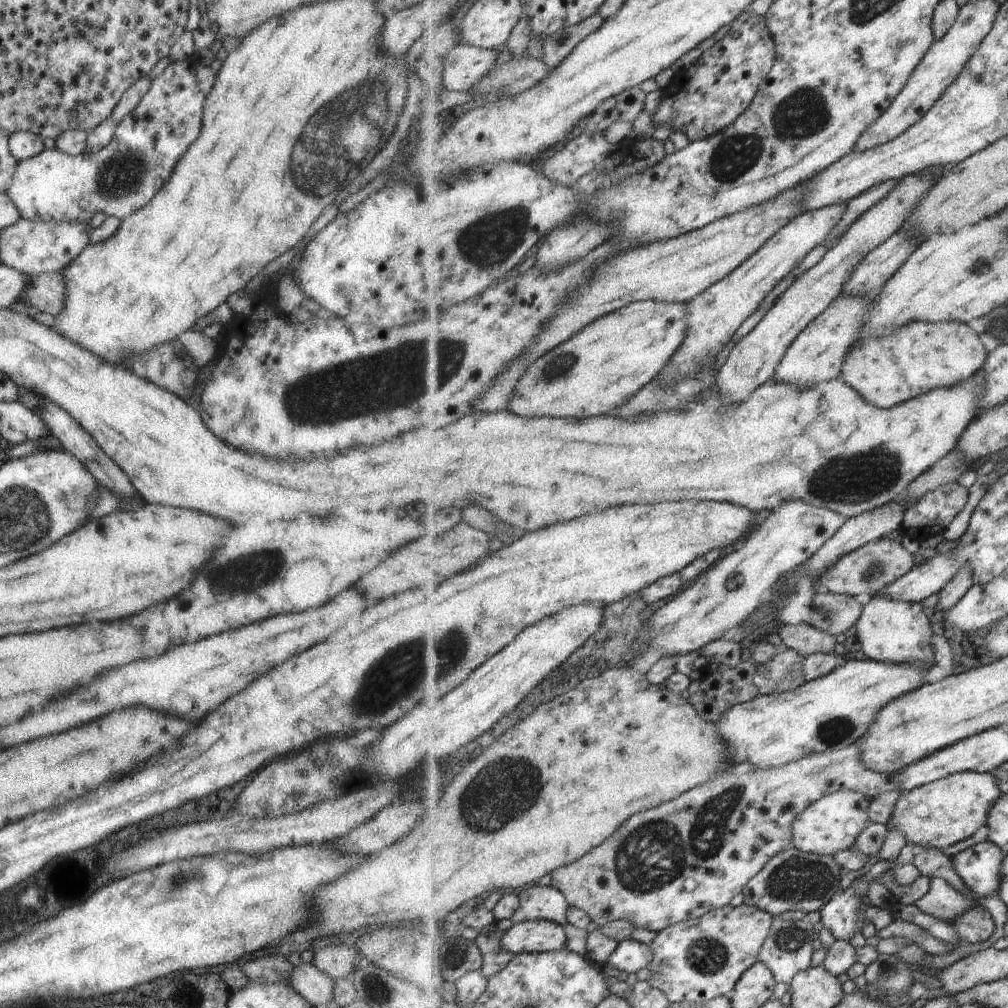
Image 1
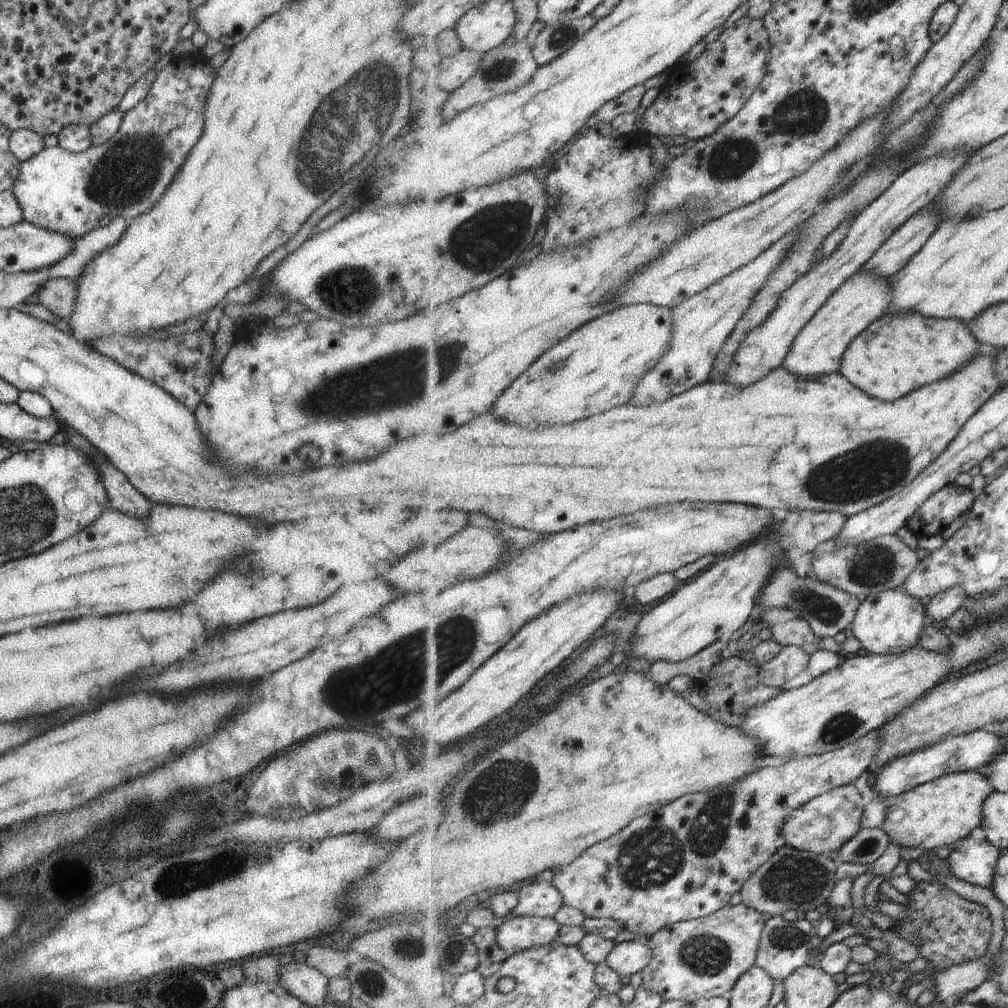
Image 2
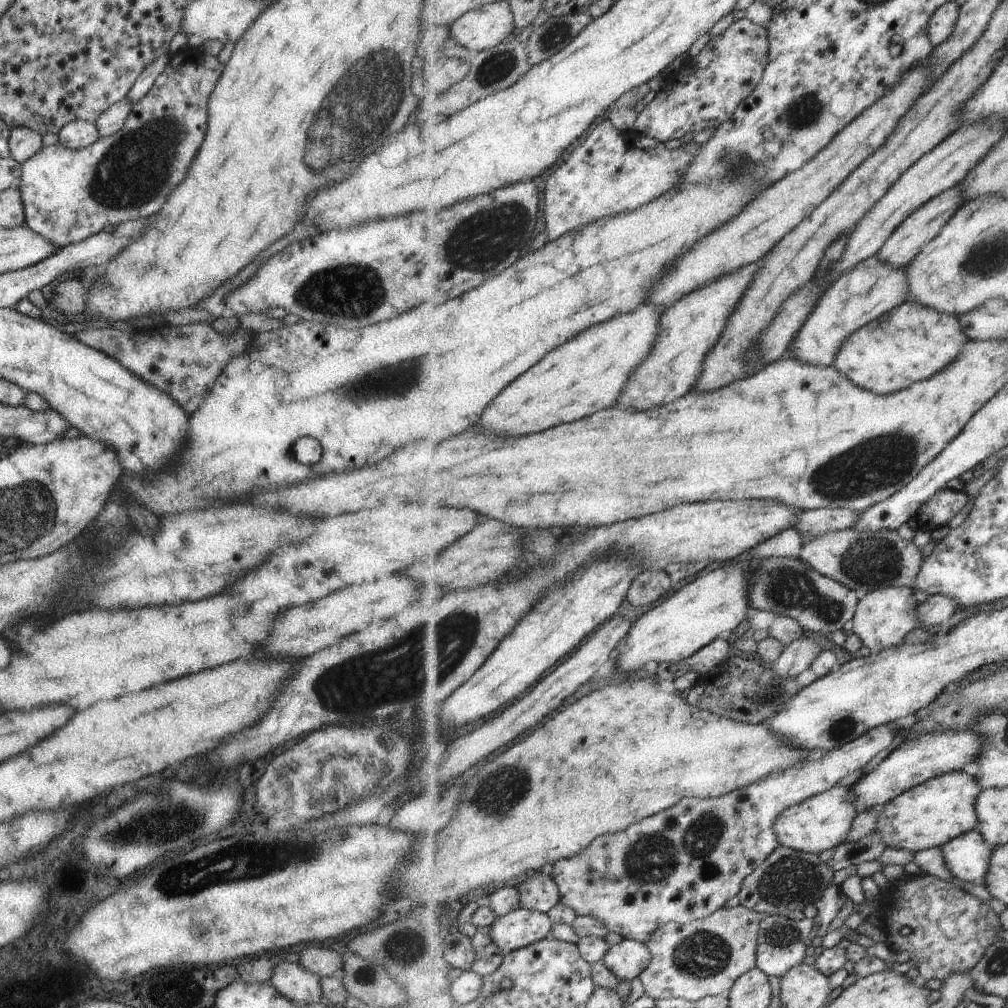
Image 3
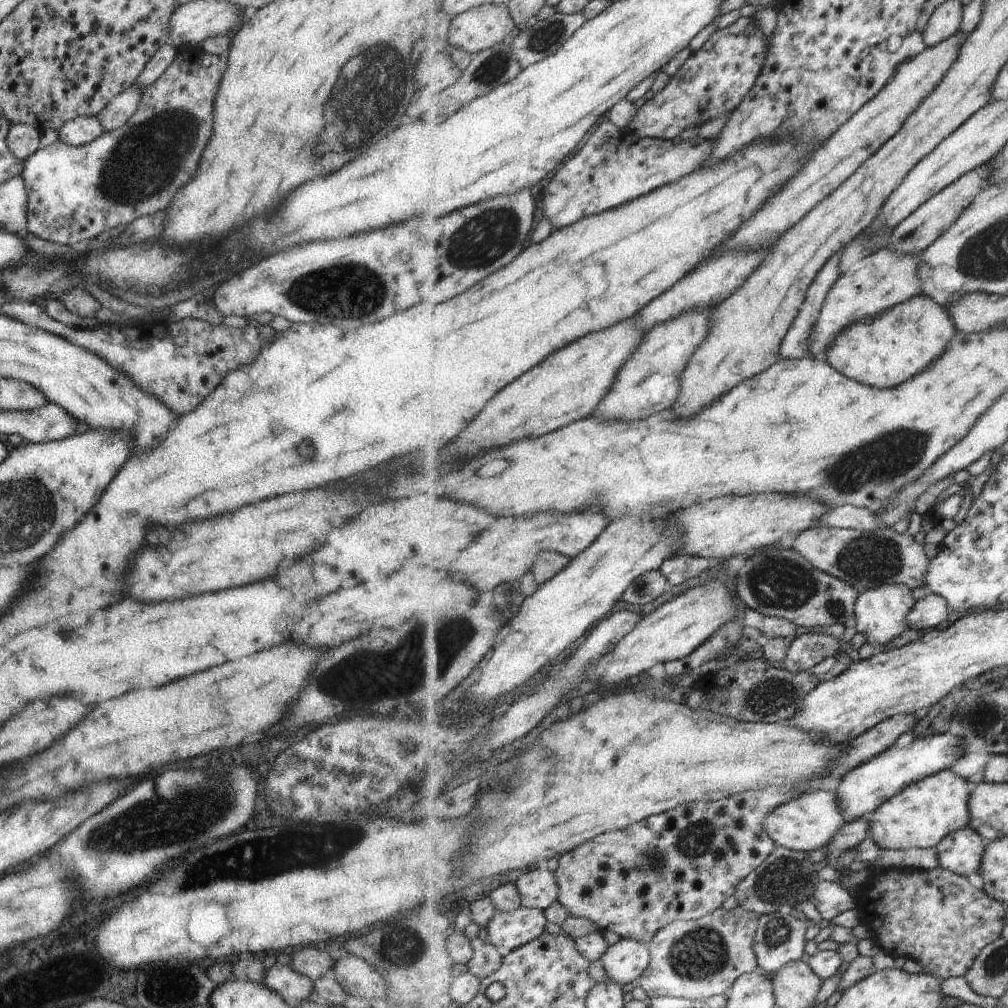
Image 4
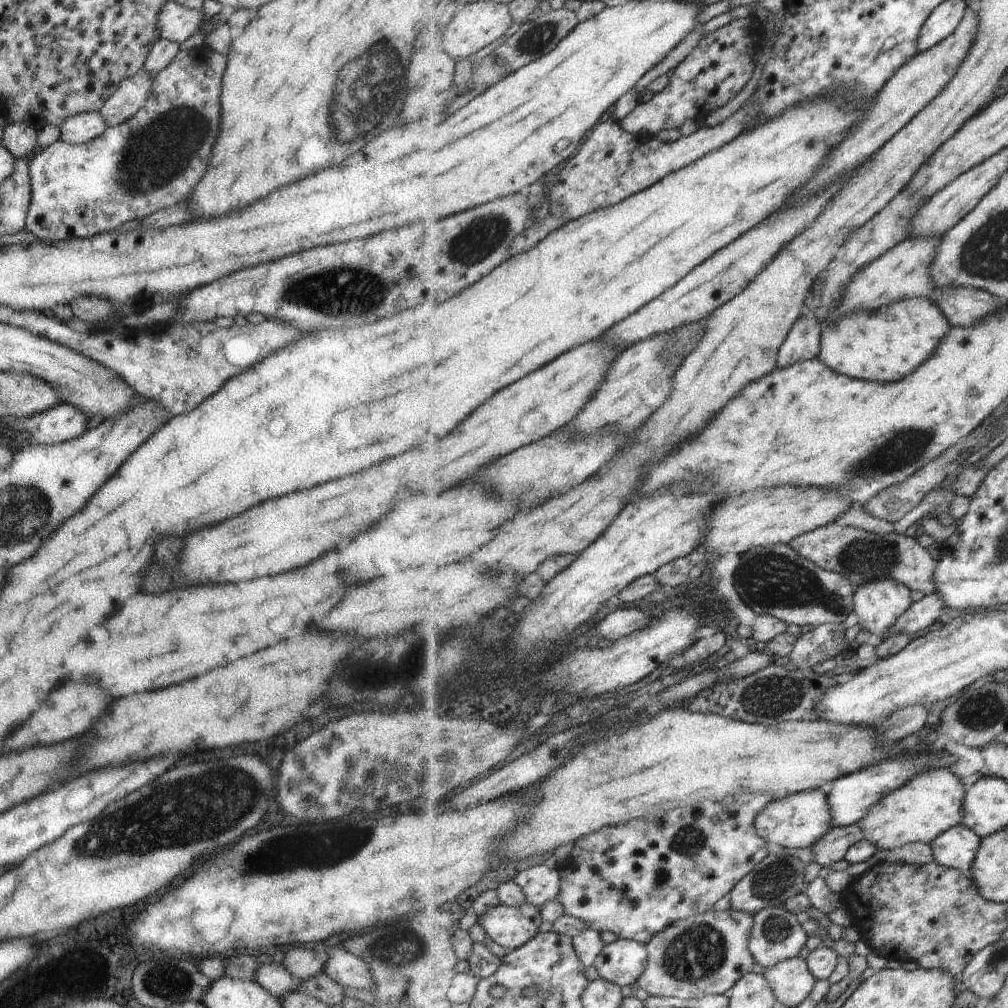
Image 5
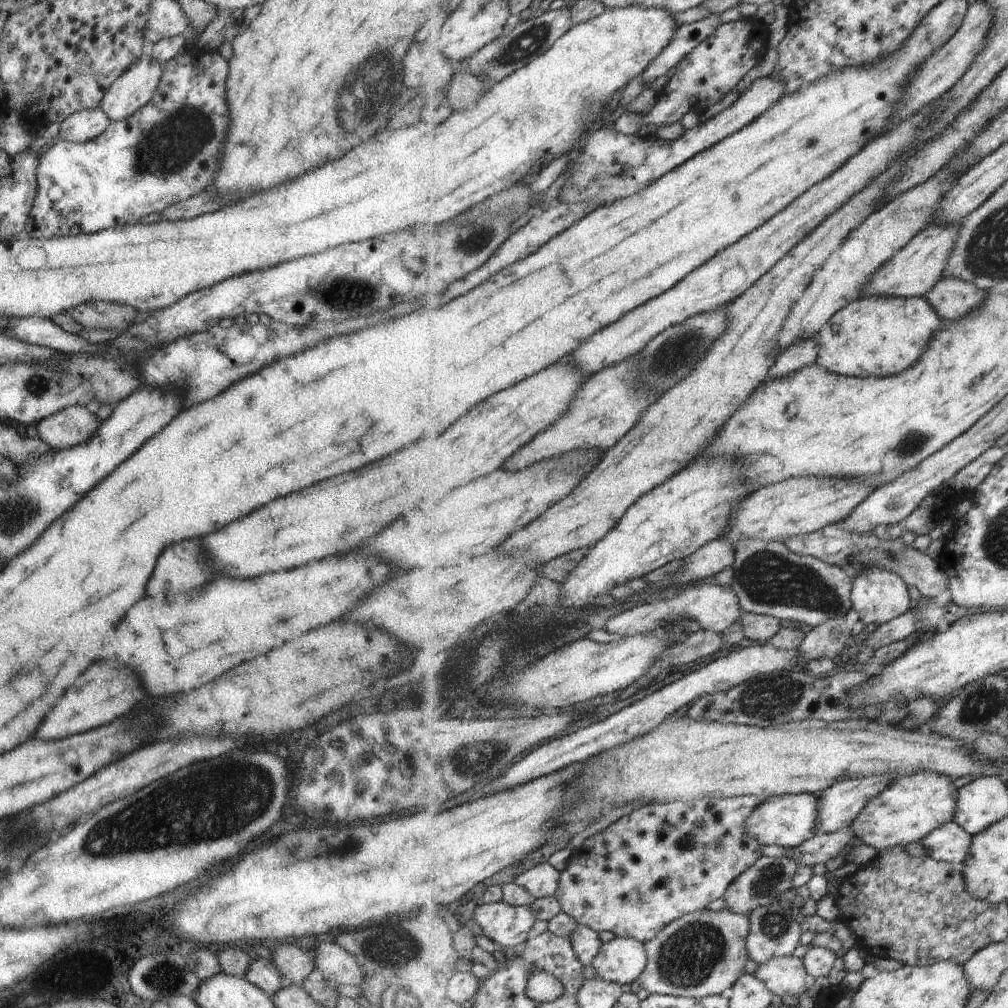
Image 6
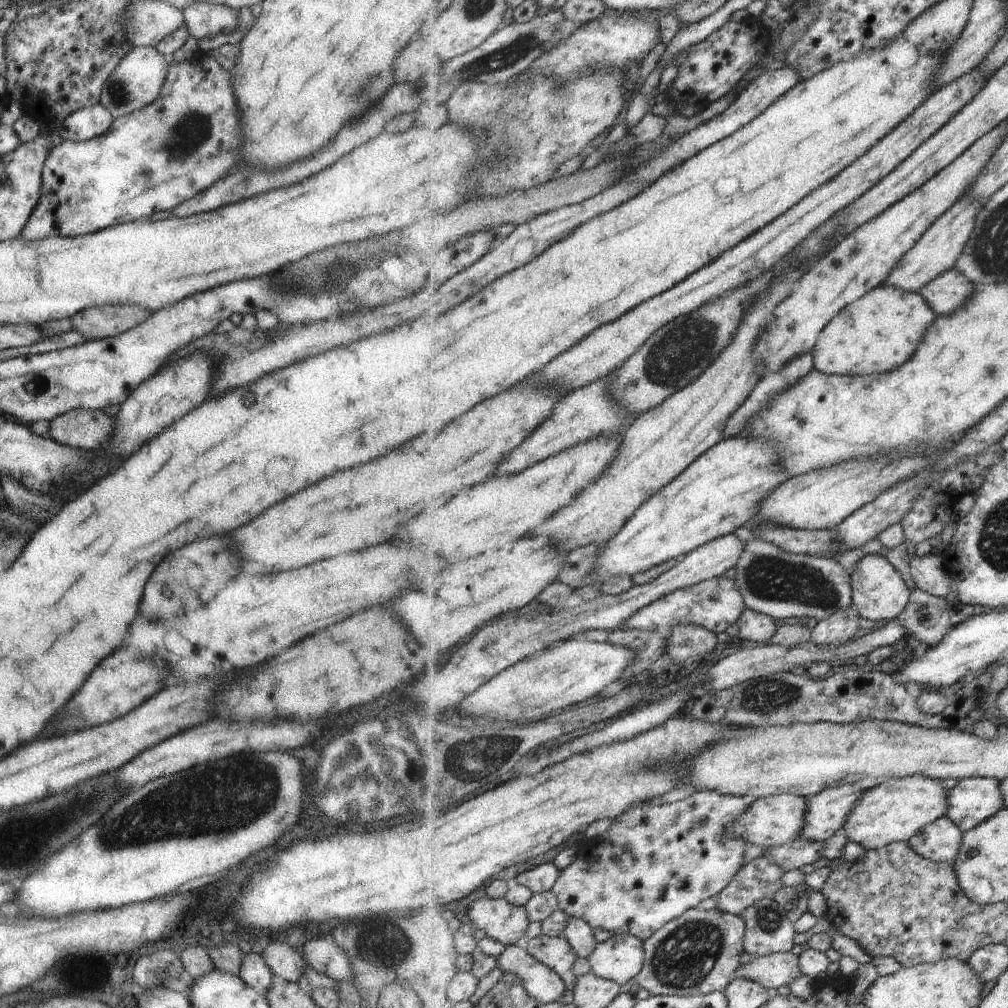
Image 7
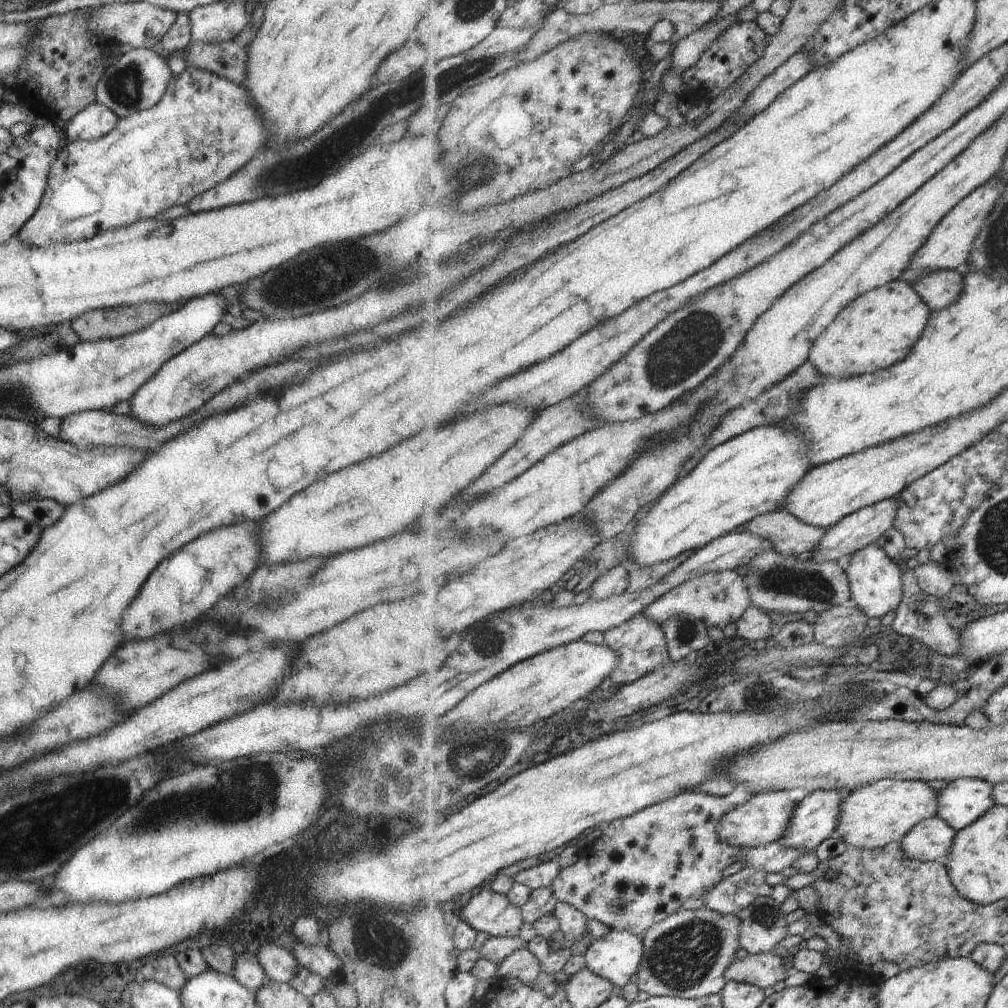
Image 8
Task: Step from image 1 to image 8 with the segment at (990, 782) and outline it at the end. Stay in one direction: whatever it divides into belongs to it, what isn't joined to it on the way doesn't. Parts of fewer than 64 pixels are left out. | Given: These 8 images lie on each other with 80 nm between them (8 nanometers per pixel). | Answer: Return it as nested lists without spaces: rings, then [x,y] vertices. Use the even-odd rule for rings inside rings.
[[[882,779],[874,784],[856,786],[855,790],[846,793],[843,800],[843,814],[835,836],[843,838],[848,846],[868,850],[900,843],[913,826],[936,816],[938,796],[938,792],[924,781]]]

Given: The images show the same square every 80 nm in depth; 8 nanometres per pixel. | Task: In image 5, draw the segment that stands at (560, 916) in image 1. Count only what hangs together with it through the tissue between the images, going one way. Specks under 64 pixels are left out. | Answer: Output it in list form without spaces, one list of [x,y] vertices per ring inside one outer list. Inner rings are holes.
[[[545,863],[520,872],[513,881],[523,890],[527,903],[541,908],[549,902],[557,901],[560,879],[559,869]]]

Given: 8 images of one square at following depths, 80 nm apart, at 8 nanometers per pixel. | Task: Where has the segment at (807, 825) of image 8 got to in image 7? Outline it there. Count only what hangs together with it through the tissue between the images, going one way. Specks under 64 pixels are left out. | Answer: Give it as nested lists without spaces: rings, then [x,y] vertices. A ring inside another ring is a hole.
[[[873,782],[839,784],[809,799],[808,826],[801,838],[814,842],[826,842],[845,828],[865,792],[872,789]]]

